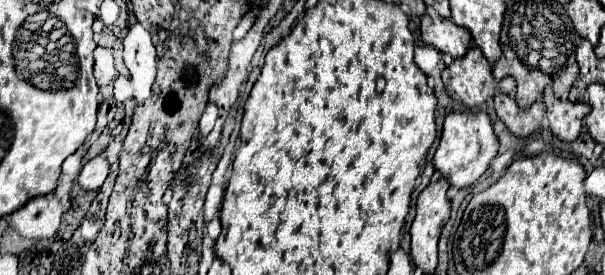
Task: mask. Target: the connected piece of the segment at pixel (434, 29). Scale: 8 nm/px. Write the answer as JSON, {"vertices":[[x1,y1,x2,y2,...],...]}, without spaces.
{"vertices":[[424,16,420,22,420,32,424,44,434,46,442,54,450,54,452,58,464,56,472,42,472,36,466,28,460,28,446,18]]}

